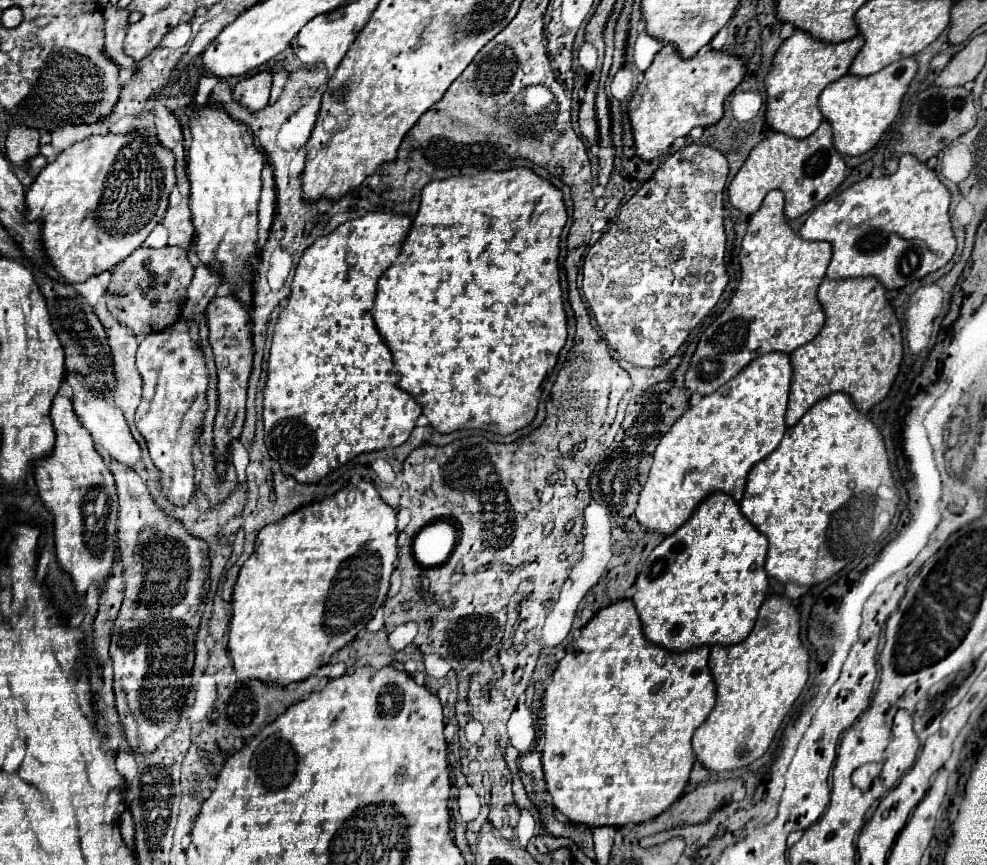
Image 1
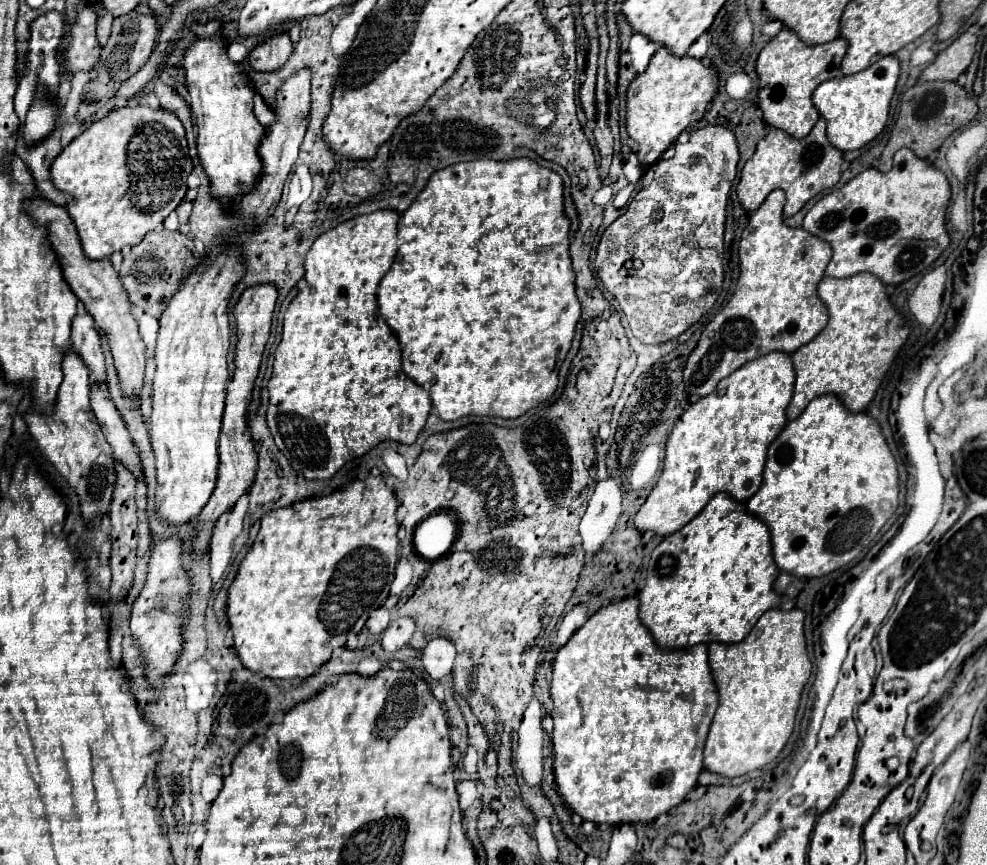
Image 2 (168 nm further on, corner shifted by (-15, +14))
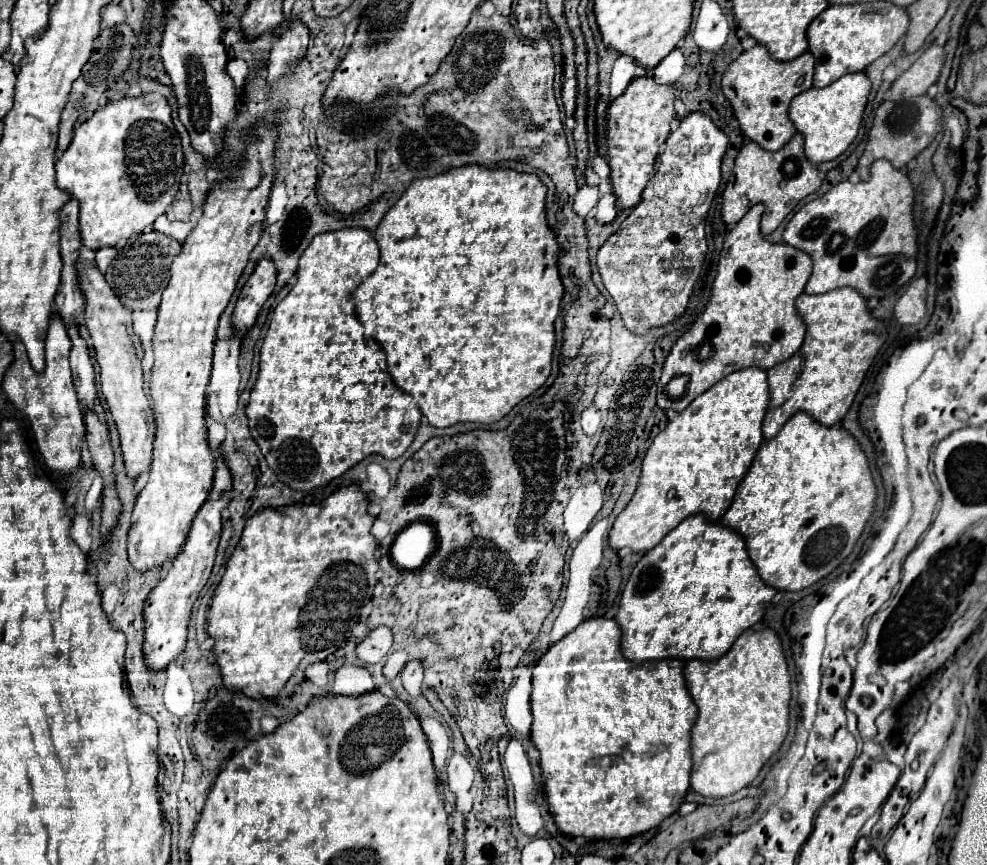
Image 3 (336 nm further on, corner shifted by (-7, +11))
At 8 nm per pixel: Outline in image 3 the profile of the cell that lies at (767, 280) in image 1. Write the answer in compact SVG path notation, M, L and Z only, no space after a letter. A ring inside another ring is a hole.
M762 204L752 206L728 232L712 284L712 296L690 330L672 344L662 366L656 394L658 408L682 412L696 396L724 376L750 366L770 370L802 346L806 328L794 308L794 300L804 292L812 274L812 260L792 246L764 240L760 234L762 212ZM676 376L686 376L688 382L680 396L670 396L668 382Z

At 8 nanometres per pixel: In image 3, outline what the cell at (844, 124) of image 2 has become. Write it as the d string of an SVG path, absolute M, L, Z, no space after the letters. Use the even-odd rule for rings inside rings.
M860 72L860 74L846 74L822 90L810 88L808 92L802 92L792 100L788 116L796 132L804 136L804 152L812 164L838 158L854 142L862 122L868 92L870 80L866 78L866 74Z

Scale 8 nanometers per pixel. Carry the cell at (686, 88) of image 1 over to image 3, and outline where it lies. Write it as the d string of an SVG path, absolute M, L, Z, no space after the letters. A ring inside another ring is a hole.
M652 78L632 80L624 94L612 100L608 108L608 166L612 192L616 196L616 210L634 208L640 202L642 190L656 174L654 162L660 146L666 142L670 122L676 116L674 100L678 92L674 86L658 86Z

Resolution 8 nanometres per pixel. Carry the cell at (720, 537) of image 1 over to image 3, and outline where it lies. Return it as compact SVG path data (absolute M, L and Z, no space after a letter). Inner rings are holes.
M702 514L690 516L668 532L656 548L642 556L626 582L614 616L622 630L622 654L636 664L668 658L716 660L730 650L734 640L744 630L754 626L764 616L774 594L776 590L766 586L758 576L740 534L720 522L708 522Z

